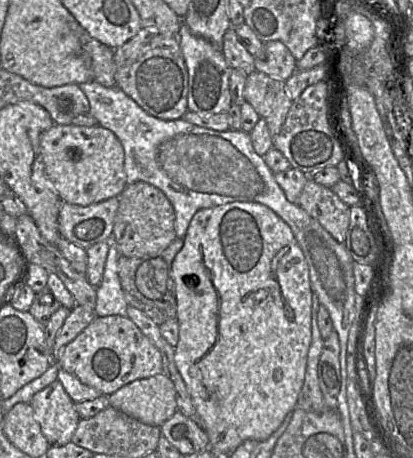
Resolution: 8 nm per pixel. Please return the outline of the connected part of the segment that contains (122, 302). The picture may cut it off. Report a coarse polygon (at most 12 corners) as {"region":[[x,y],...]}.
{"region":[[111,241],[96,288],[98,317],[126,316],[128,306]]}

